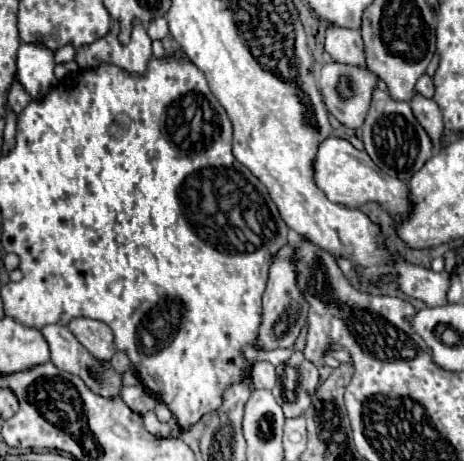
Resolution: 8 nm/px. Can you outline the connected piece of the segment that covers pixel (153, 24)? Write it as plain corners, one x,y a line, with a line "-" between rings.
160,17
160,19
156,19
156,21
150,21
148,25
146,25
146,31
148,31
148,37
152,39
152,41
162,41
166,35
168,35
168,23
166,23
166,19
164,17

